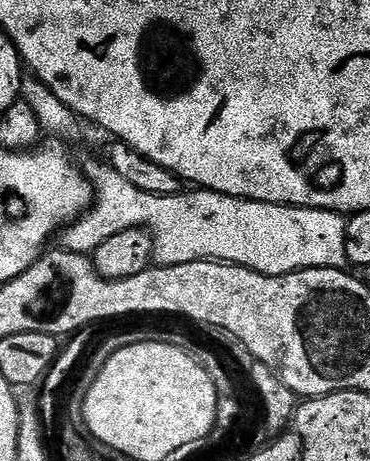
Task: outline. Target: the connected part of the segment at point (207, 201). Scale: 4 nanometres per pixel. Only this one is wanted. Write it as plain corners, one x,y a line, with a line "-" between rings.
86,157
80,161
82,173
94,188
94,203
82,214
81,252
90,255
108,235
129,229
147,229
154,241
154,261
158,265
179,265
197,261
220,261
228,265
242,265
269,277
279,277
294,273
298,269
340,269
347,264
344,251
347,218
330,209
303,209
297,205
269,205
259,201
249,201
243,197
229,197
223,193
213,193
211,189
183,191
171,197
148,195
133,183
128,183
108,163

